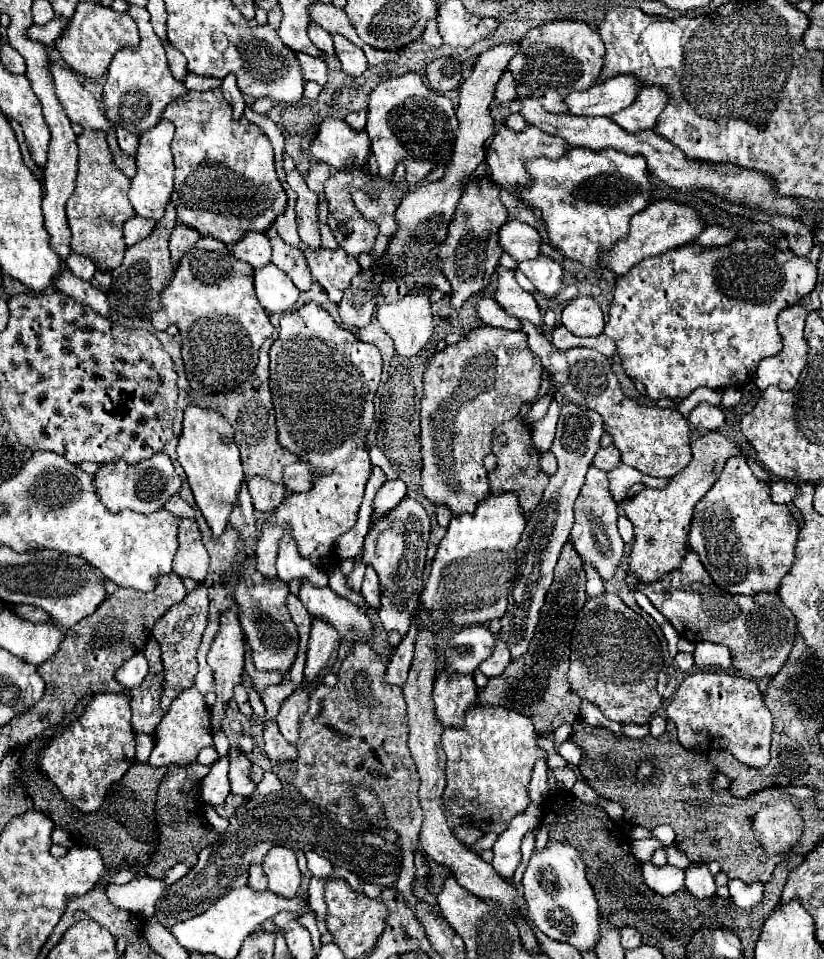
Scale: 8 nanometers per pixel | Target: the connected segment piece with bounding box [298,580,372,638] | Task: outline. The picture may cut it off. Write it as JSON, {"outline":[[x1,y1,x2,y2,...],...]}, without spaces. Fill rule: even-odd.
{"outline":[[302,580,298,598,302,600,302,604,308,608,312,616,320,616,328,620,340,632,342,638,350,634,368,636,372,632,372,622,368,620,364,610,352,604,350,600,340,598,328,586,318,588,308,580]]}

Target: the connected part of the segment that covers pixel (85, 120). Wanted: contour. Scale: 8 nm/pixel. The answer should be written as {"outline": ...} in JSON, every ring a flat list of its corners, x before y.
{"outline":[[54,62,50,64,50,72,54,76,56,96,62,102,70,122,78,122,82,128,102,130,108,134,112,126,104,116,104,110,100,110,96,98,82,86,78,74,66,72,62,66]]}

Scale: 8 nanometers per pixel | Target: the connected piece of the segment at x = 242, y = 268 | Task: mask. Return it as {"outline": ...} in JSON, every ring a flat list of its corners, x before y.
{"outline":[[202,236,180,260,178,268,174,270,168,286,160,292,162,310,148,314,150,324,160,330,166,330,170,324,176,324,182,334,182,358,188,374,188,382,192,390,202,394,222,392,226,388,234,388,244,382,258,364,258,348,260,344,272,336,272,324,258,304,254,292,254,268,244,264,232,256,228,246,212,236]]}

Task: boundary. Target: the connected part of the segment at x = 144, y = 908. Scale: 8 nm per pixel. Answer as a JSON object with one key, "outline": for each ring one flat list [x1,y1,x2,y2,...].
{"outline":[[138,876,128,884,110,884,106,888,106,896,116,908,148,918,154,914,154,906,164,888,164,882,158,878]]}

